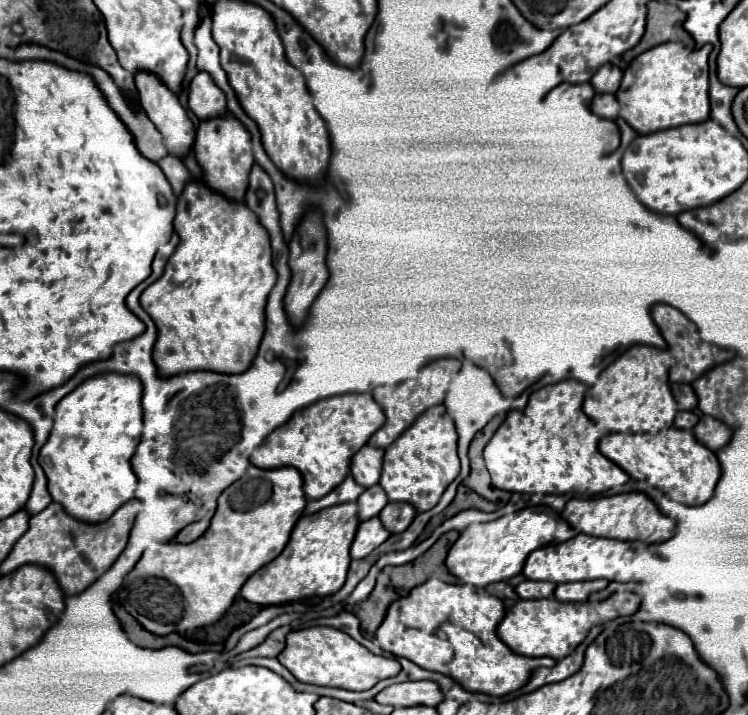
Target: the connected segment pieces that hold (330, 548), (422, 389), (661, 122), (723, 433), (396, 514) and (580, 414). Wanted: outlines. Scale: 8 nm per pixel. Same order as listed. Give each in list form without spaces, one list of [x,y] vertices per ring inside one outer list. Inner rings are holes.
[[[340,503],[314,515],[302,515],[284,551],[250,577],[240,595],[256,605],[282,605],[306,597],[334,595],[346,581],[348,565],[352,561],[350,545],[358,525],[360,519],[356,519],[356,503]]]
[[[436,359],[432,363],[428,363],[426,367],[420,369],[420,375],[416,379],[404,381],[400,385],[384,385],[384,387],[376,387],[374,389],[374,399],[382,405],[384,413],[386,413],[386,423],[382,429],[378,429],[370,439],[368,445],[372,447],[380,447],[386,449],[394,439],[398,439],[414,421],[418,415],[422,415],[428,407],[440,405],[446,397],[448,385],[452,375],[460,369],[460,361],[458,359]]]
[[[662,43],[640,53],[624,71],[622,85],[616,93],[620,117],[638,133],[654,133],[688,123],[702,123],[710,117],[708,99],[708,55],[712,45],[688,49],[682,43]]]
[[[704,415],[696,427],[694,427],[694,435],[698,437],[700,443],[704,443],[708,449],[712,451],[718,451],[720,447],[724,447],[730,437],[732,437],[732,429],[728,425],[724,425],[722,421],[710,417],[710,415]]]
[[[388,503],[384,511],[380,511],[380,521],[390,533],[402,533],[416,517],[416,509],[410,503]]]
[[[566,379],[534,391],[524,411],[510,411],[484,447],[492,485],[502,491],[542,495],[562,495],[570,491],[596,495],[624,485],[630,479],[628,473],[598,451],[598,441],[604,431],[584,415],[584,395],[584,383]]]

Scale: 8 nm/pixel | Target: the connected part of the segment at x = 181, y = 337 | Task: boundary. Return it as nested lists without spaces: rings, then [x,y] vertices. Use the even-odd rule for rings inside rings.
[[[188,183],[186,185],[186,189],[180,195],[178,205],[176,205],[174,229],[180,235],[180,243],[178,243],[176,251],[168,259],[162,277],[156,283],[152,283],[150,287],[146,287],[146,291],[140,295],[140,303],[144,307],[144,311],[154,319],[154,323],[158,327],[158,339],[154,345],[154,363],[158,367],[158,377],[166,379],[166,377],[174,377],[174,375],[190,373],[190,371],[214,371],[214,373],[232,373],[232,375],[244,373],[252,365],[252,359],[256,357],[260,339],[264,335],[264,307],[266,307],[268,293],[276,283],[276,271],[272,267],[272,249],[270,249],[268,231],[258,223],[258,219],[252,215],[252,211],[246,205],[236,205],[228,199],[222,199],[220,195],[212,193],[202,183]]]

